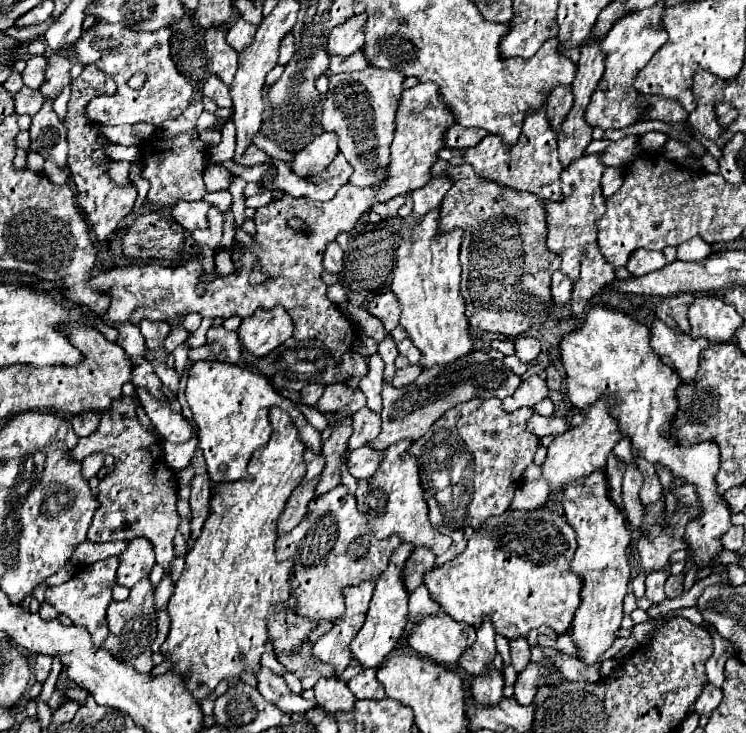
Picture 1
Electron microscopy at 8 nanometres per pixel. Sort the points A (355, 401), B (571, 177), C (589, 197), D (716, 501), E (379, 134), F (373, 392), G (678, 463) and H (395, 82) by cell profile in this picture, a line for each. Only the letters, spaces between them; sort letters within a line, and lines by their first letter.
A
B C
D G
E H
F

